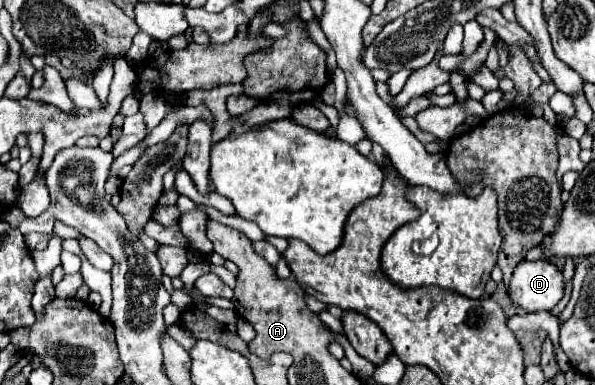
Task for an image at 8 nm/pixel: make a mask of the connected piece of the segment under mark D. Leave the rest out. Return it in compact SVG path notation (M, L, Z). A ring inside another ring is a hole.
M523 260L511 278L511 300L525 312L551 310L563 298L563 274L545 260Z

